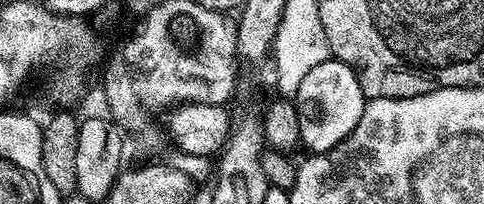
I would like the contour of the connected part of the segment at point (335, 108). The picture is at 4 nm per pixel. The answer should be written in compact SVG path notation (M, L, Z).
M331 59L320 63L320 67L313 67L304 76L292 100L298 112L299 142L303 146L306 144L310 153L326 153L341 143L356 123L360 123L368 98L363 95L354 70L342 61Z

